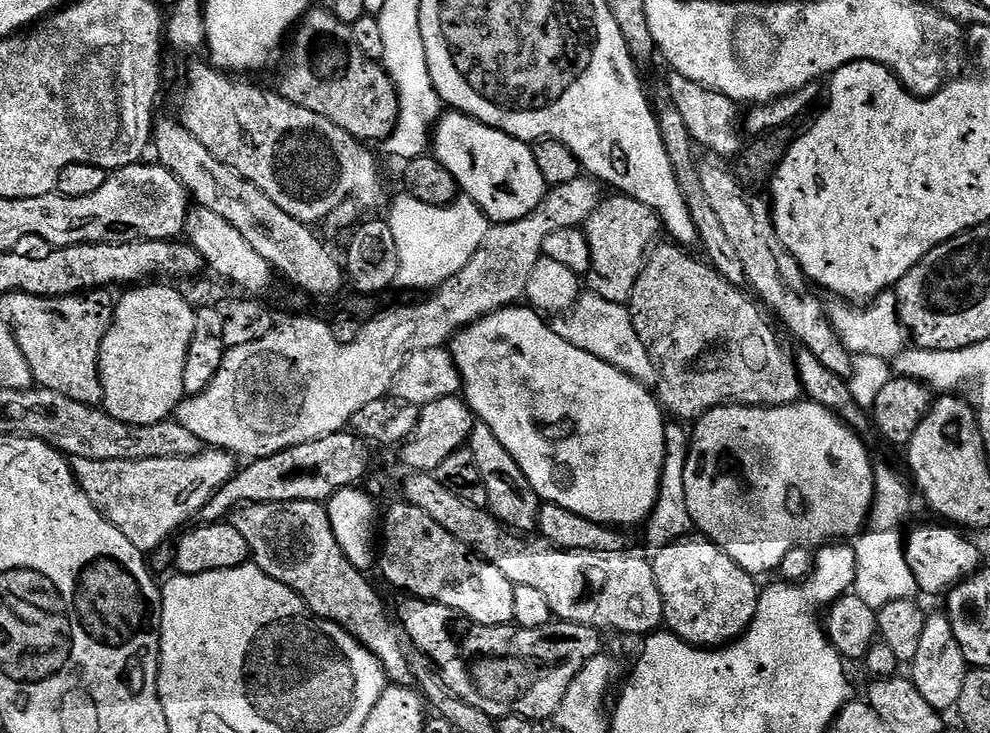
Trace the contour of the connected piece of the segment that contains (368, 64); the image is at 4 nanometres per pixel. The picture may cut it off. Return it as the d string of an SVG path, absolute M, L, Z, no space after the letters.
M313 10L296 25L290 36L292 49L288 52L288 69L280 80L278 91L291 104L302 106L306 110L314 110L314 114L322 114L322 118L330 118L334 126L346 130L352 137L361 142L368 140L387 141L395 133L399 118L399 99L395 86L383 67L377 61L370 60L362 54L358 44L352 40L349 25L334 18L327 10Z

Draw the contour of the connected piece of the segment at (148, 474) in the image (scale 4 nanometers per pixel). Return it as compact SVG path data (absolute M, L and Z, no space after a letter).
M204 450L190 458L154 458L153 460L91 460L75 458L72 472L90 502L104 515L140 552L151 554L165 543L167 536L175 537L185 527L187 520L196 520L210 498L238 471L237 457L230 452Z

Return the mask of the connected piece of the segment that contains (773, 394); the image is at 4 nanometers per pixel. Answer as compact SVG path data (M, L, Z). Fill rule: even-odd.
M657 243L647 253L642 270L634 282L630 301L634 330L638 330L638 338L642 338L656 364L659 383L664 383L664 389L658 392L659 403L669 413L672 411L689 422L722 404L780 408L784 404L797 403L801 399L802 389L795 359L789 353L788 356L784 353L772 329L773 321L766 315L765 309L747 291L730 286L730 282L723 280L711 264L687 256L684 253L687 251L675 243L667 243Z

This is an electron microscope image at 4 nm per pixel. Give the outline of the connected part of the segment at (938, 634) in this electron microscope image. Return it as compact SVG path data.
M929 613L925 617L918 651L910 665L910 679L920 696L941 714L955 709L958 698L962 698L962 682L970 671L969 657L962 650L953 632L947 613Z

